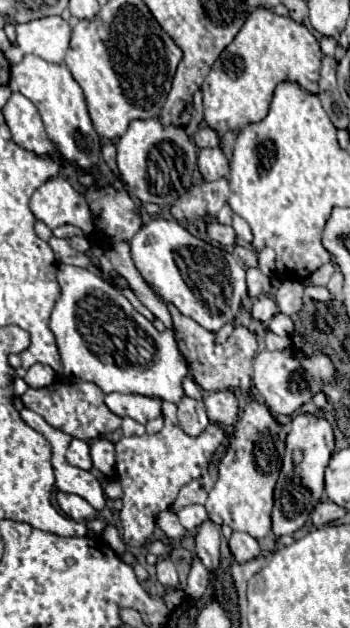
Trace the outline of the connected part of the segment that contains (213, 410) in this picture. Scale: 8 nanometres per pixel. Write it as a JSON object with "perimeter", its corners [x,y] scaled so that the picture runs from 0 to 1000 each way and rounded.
{"perimeter":[[[660,621],[603,624],[586,631],[586,650],[597,669],[626,678],[660,678],[683,666],[683,637]]]}

